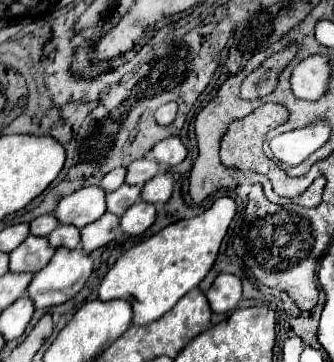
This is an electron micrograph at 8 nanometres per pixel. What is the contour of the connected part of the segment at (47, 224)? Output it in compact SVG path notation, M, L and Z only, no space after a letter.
M45 214L31 222L31 234L33 236L49 236L57 226L59 226L59 220L55 218L55 214Z

